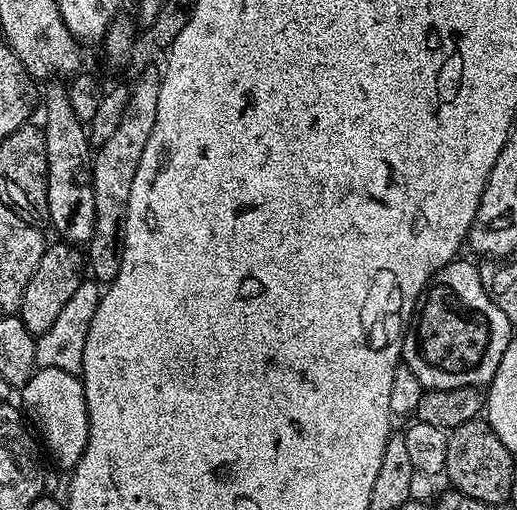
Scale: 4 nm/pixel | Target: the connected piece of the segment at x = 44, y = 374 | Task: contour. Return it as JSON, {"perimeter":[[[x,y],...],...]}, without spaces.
{"perimeter":[[[59,367],[37,369],[29,377],[29,381],[20,386],[20,404],[24,412],[31,418],[34,426],[41,425],[45,432],[44,448],[65,468],[72,470],[79,463],[83,451],[89,442],[89,416],[87,415],[87,399],[85,385],[76,373],[59,371]]]}

